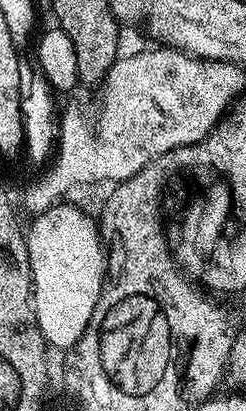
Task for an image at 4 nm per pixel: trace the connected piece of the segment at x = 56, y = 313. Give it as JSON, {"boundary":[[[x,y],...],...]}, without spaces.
{"boundary":[[[60,202],[51,209],[45,210],[43,213],[36,215],[31,221],[31,229],[26,229],[27,249],[29,250],[29,262],[31,263],[31,282],[33,285],[33,307],[35,309],[35,319],[39,322],[39,329],[44,340],[52,349],[63,348],[62,350],[70,350],[81,338],[81,334],[85,330],[85,326],[89,326],[89,318],[93,314],[93,310],[99,301],[99,295],[103,292],[105,277],[107,275],[107,258],[105,255],[105,245],[99,235],[99,225],[94,219],[91,220],[79,208],[74,208],[70,202]]]}

